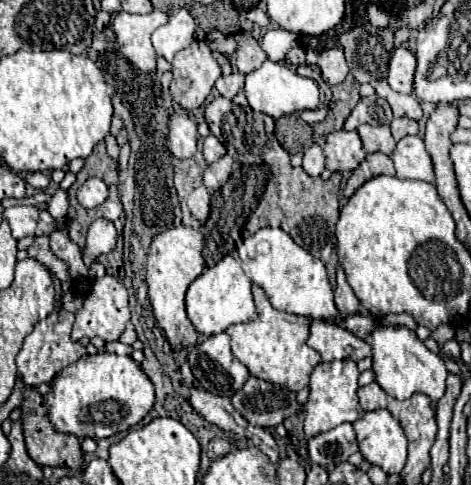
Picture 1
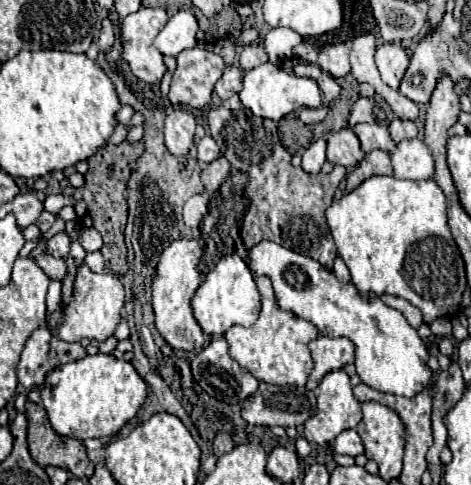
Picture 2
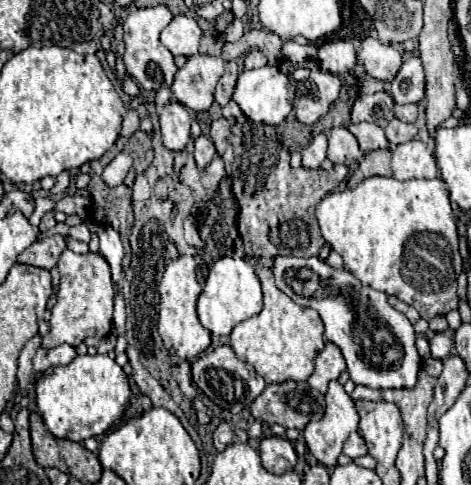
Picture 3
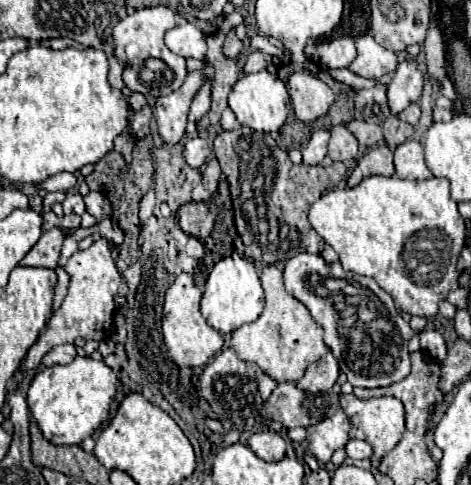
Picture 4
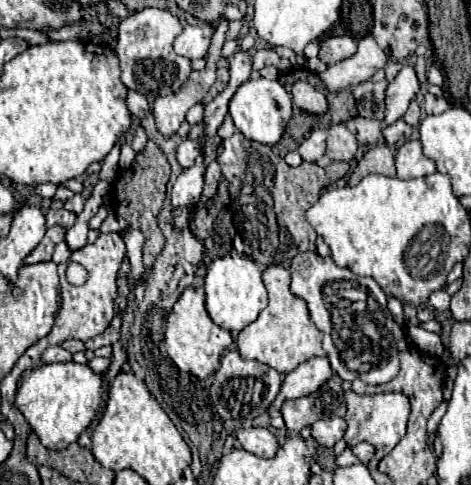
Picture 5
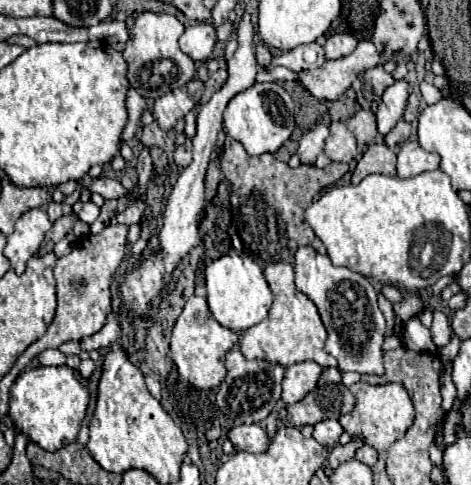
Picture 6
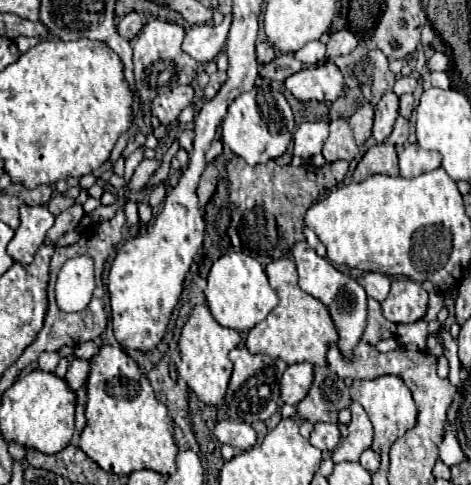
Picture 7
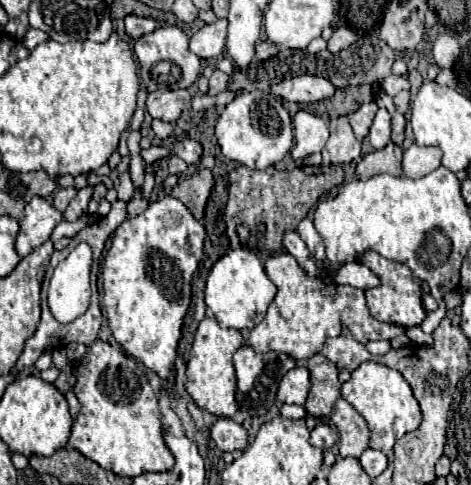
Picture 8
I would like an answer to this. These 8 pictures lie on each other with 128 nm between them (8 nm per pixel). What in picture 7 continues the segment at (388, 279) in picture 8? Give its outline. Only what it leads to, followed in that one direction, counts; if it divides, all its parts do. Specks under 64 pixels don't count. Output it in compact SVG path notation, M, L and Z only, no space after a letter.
M394 278L390 296L380 302L382 314L394 324L418 322L426 314L428 294L426 290L408 278Z

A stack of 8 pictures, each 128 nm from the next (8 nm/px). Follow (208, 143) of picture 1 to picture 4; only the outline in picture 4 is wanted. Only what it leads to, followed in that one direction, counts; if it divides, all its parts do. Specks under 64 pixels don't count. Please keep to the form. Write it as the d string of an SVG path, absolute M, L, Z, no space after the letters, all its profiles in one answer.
M196 136L196 138L190 138L190 140L186 142L182 156L184 156L184 160L186 160L188 166L192 166L192 168L202 168L202 166L206 164L206 158L210 156L210 152L212 152L212 150L210 150L208 142L202 140L200 136Z

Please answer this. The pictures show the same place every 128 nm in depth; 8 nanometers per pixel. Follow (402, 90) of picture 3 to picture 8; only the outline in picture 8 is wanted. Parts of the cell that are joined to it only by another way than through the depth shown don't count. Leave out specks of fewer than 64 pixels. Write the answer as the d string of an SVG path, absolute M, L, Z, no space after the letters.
M386 110L376 112L368 138L370 138L370 144L374 150L382 150L390 142L390 114Z

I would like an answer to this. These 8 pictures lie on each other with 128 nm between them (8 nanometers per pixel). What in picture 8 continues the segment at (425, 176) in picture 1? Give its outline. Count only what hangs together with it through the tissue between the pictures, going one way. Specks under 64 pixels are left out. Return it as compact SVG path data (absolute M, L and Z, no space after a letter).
M412 144L408 150L404 150L404 176L422 178L440 166L440 158L440 148L422 148L418 144Z

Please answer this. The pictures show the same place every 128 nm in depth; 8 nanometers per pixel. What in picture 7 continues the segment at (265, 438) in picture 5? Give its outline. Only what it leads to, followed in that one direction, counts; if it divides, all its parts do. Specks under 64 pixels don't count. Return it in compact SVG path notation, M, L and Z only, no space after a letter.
M222 420L214 428L214 436L220 444L230 444L238 450L248 450L256 444L256 432L252 426L234 420Z

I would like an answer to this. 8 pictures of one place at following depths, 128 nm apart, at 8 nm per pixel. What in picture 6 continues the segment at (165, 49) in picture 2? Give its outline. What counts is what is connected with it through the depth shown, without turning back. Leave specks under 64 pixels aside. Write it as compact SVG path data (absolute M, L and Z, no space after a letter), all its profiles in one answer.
M200 22L196 26L188 26L180 36L180 48L194 62L206 62L216 46L216 30L208 22Z

